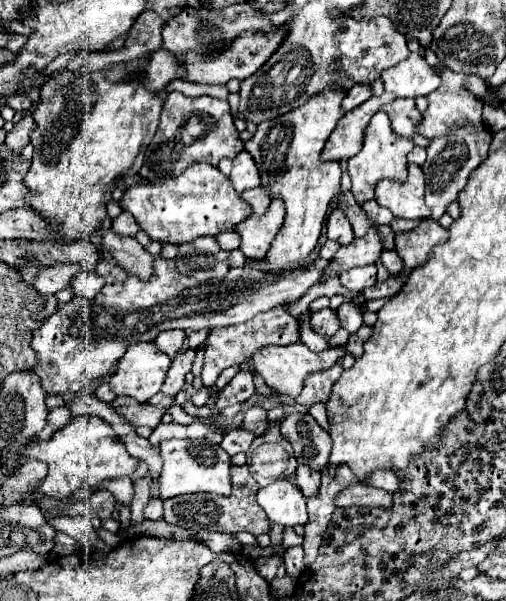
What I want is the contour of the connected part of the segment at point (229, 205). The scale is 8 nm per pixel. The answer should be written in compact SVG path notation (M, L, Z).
M190 165L180 177L172 181L138 183L124 191L120 207L130 211L140 229L160 243L182 245L206 235L232 231L238 223L252 215L252 207L234 191L230 179L212 165Z

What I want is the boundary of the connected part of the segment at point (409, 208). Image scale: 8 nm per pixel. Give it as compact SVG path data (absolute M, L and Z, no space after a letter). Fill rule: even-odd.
M410 165L406 181L382 179L376 185L376 201L388 207L396 217L404 219L424 219L430 209L424 203L424 173L418 165Z

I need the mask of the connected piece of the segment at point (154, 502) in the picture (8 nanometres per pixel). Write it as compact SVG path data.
M150 499L146 509L144 509L146 519L162 519L162 501L160 499Z

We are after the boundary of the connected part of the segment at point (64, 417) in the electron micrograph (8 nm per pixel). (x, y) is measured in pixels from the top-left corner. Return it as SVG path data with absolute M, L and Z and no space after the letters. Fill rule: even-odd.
M56 407L56 409L50 409L48 419L46 419L46 427L38 433L38 439L40 439L40 441L50 439L58 429L62 429L62 427L68 425L68 423L70 423L68 407Z

